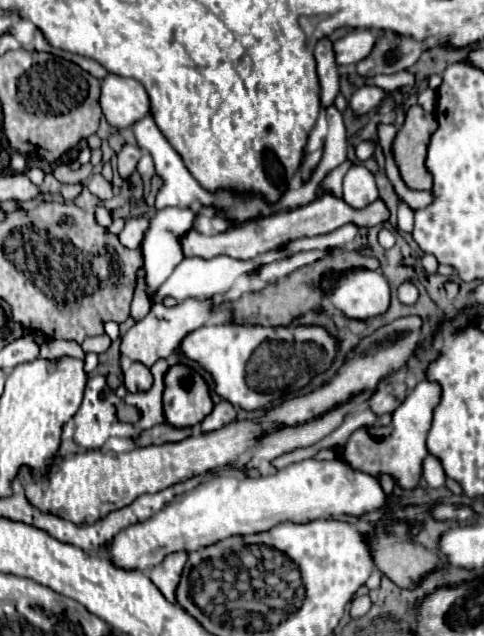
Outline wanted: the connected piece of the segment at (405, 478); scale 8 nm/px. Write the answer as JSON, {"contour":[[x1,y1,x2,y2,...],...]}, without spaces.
{"contour":[[420,381,408,393,408,397,402,401,402,405,392,413,392,423,388,427,374,425,370,429,358,429,350,435,342,453,322,449,314,458,318,460,340,459,340,461,348,463,352,469,368,473,376,479,380,479,382,475,390,475,398,487,412,491,418,487,418,483,422,479,422,463,428,455,426,437,428,437,428,431,432,425,434,407,438,403,440,403,440,385,432,383,432,381]]}

